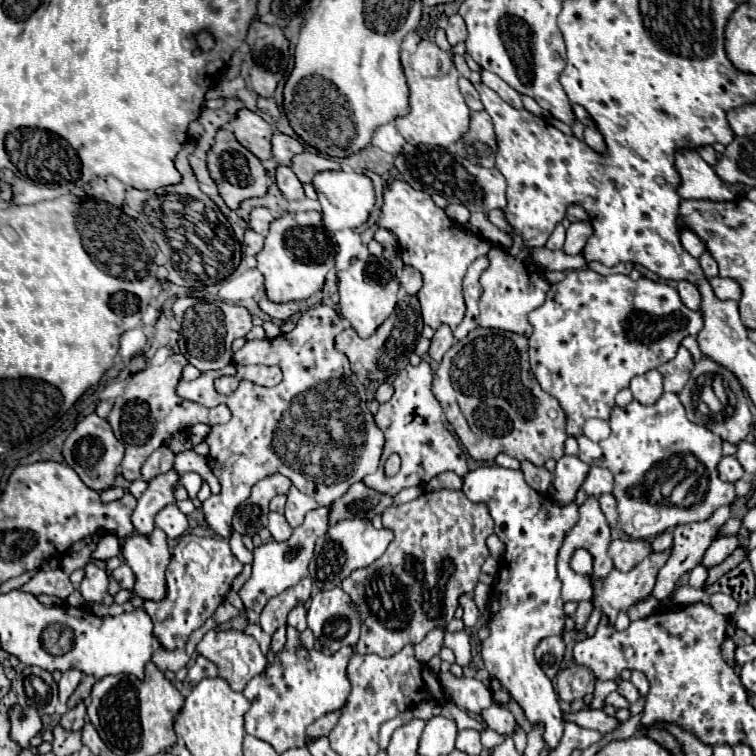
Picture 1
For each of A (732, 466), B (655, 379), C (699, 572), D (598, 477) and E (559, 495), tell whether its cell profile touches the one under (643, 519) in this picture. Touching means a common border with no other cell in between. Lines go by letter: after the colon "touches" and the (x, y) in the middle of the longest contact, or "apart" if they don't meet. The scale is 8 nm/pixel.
A: touches (718, 473)
B: touches (647, 404)
C: apart
D: touches (609, 471)
E: touches (583, 461)

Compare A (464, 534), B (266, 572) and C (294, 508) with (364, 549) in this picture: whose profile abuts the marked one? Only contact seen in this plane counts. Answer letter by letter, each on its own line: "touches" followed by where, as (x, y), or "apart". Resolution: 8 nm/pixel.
A: touches (376, 559)
B: touches (314, 549)
C: apart

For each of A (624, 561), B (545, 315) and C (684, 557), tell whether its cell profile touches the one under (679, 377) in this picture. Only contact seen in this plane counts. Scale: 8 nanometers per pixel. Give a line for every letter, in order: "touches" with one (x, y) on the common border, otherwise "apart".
A: apart
B: touches (670, 359)
C: apart

